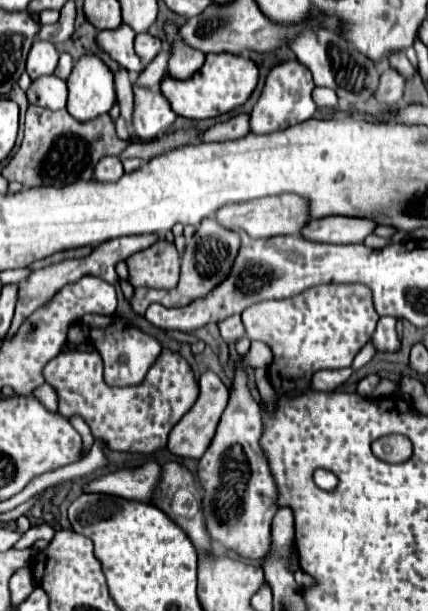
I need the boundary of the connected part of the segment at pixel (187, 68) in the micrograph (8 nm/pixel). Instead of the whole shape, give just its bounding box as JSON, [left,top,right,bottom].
[165,21,205,79]

